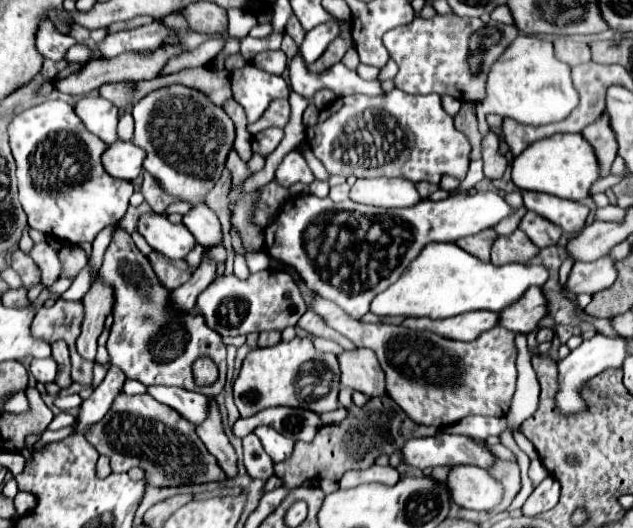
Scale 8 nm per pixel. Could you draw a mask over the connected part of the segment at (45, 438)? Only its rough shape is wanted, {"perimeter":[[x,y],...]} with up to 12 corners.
{"perimeter":[[74,424],[62,430],[44,430],[40,444],[62,440],[74,430]]}

